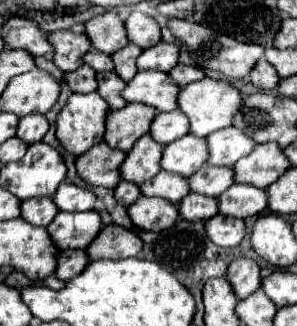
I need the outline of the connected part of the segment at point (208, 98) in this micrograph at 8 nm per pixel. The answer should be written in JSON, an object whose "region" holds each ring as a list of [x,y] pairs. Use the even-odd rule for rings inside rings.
{"region":[[[203,78],[199,82],[191,82],[179,92],[179,108],[191,120],[191,134],[207,136],[215,130],[233,126],[233,116],[243,108],[243,98],[245,96],[239,92],[239,88],[235,88],[231,82]]]}

